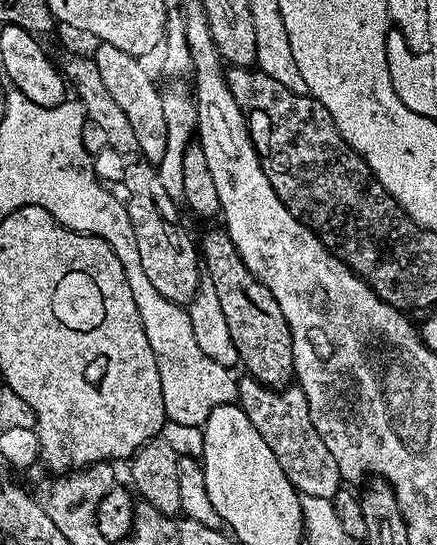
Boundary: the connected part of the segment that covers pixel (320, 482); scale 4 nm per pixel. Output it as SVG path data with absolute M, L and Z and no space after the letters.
M249 376L241 377L238 383L238 405L246 412L250 424L258 428L270 452L274 452L274 460L282 464L282 472L286 472L292 487L301 495L333 499L342 486L338 465L311 423L307 398L299 384L273 388Z

